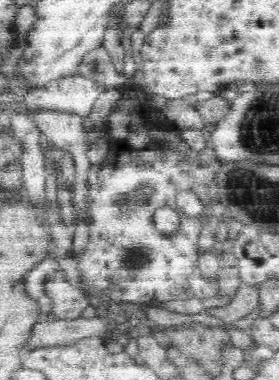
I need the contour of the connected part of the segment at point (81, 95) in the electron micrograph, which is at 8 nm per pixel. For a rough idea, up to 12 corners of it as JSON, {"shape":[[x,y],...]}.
{"shape":[[79,73],[27,91],[29,108],[83,118],[107,88]]}

